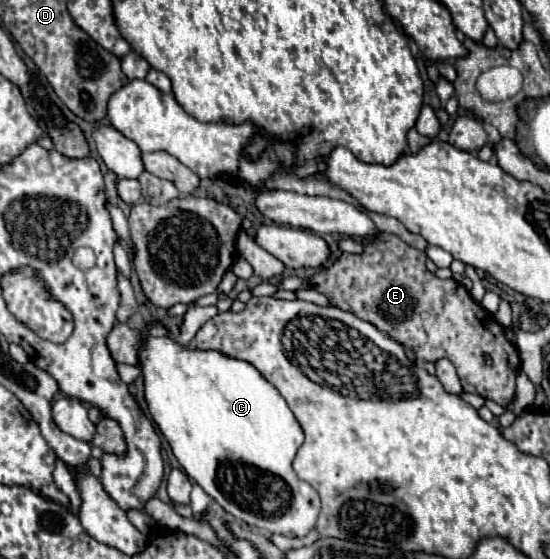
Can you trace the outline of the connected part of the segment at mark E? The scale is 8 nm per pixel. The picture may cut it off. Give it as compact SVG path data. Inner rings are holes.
M380 232L380 238L362 240L362 254L342 252L328 268L316 272L306 278L314 290L322 292L332 306L340 310L348 310L358 318L372 322L380 332L400 342L412 362L436 362L440 358L448 358L458 372L464 392L480 394L482 398L494 400L500 406L510 406L516 396L516 376L520 372L520 354L516 346L508 340L504 326L500 326L494 314L486 312L470 292L456 280L442 280L436 274L428 272L426 256L422 250L416 250L402 242L394 234ZM484 356L492 358L492 364L486 364Z

